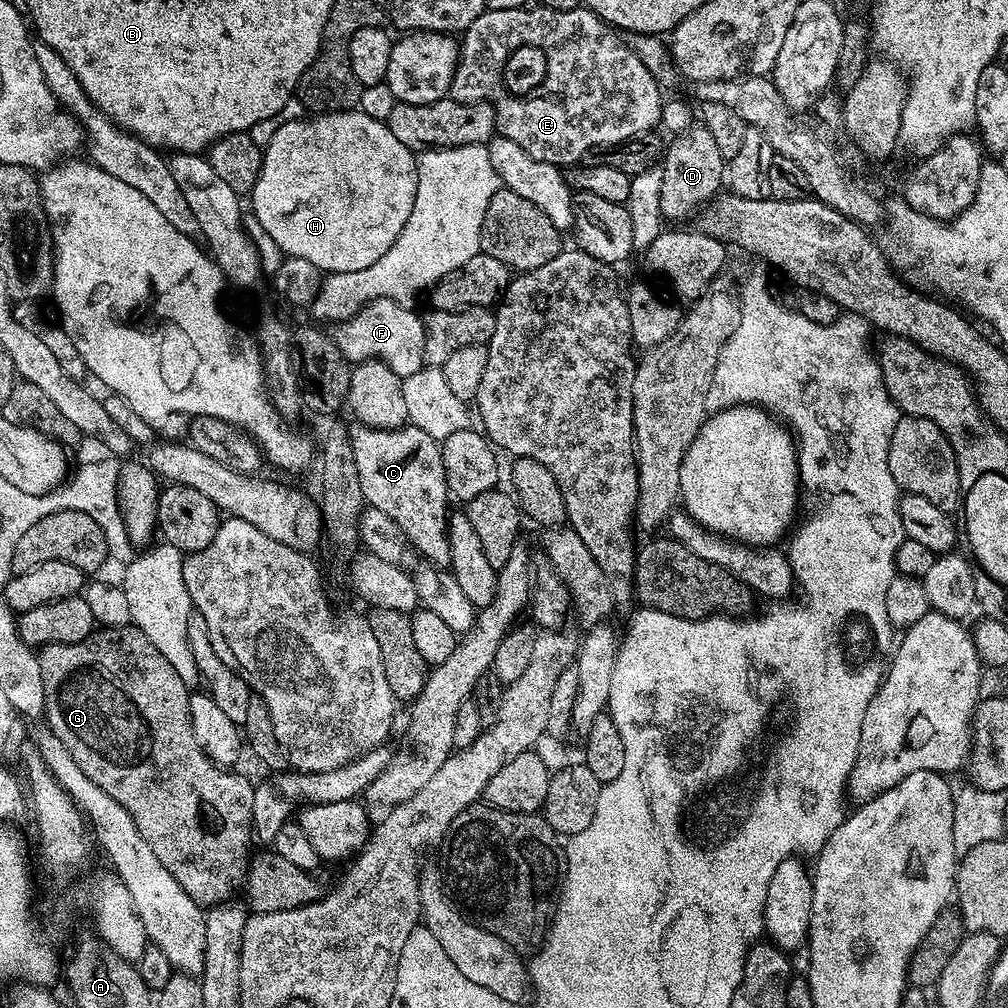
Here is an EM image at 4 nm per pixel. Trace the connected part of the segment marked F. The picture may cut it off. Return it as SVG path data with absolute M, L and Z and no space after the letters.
M374 300L351 320L337 323L333 328L336 329L331 329L332 339L353 366L366 360L380 360L401 378L418 374L418 370L425 367L424 316L416 313L408 304L399 304L397 300Z

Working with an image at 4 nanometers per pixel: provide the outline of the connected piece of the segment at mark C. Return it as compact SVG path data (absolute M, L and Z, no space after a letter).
M356 426L351 429L351 438L354 462L357 463L365 501L392 518L401 528L411 547L428 559L425 561L436 566L450 565L450 497L440 453L441 441L430 438L426 430L418 430L411 426Z

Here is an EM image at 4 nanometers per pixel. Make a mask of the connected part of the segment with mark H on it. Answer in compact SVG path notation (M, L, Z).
M359 110L325 112L313 115L311 118L291 120L280 124L274 135L263 145L260 173L250 193L250 199L252 199L250 212L260 223L260 231L268 234L270 238L274 238L274 242L278 242L280 251L285 257L302 258L313 269L321 268L321 273L324 274L366 270L366 266L374 266L374 262L378 262L378 258L382 258L382 254L386 254L386 250L390 250L390 246L394 246L398 234L402 234L402 230L410 218L410 210L414 206L414 194L416 193L416 161L417 157L414 153L406 146L402 146L402 142L398 142L398 138L394 138L394 134L390 134L385 121L370 118L370 114Z

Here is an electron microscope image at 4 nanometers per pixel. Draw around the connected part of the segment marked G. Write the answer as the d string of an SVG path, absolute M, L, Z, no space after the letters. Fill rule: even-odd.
M125 626L125 627L101 627L99 630L93 631L91 636L87 636L82 642L74 642L73 644L45 644L39 649L38 659L40 662L40 669L42 670L42 686L44 687L44 714L43 719L46 721L46 727L50 729L54 734L58 736L59 741L66 746L66 749L70 752L70 757L74 758L74 762L82 768L83 774L86 774L86 778L90 778L94 782L95 786L100 786L106 794L110 794L111 798L114 798L115 802L126 808L130 816L134 820L134 826L138 828L142 836L150 844L154 854L158 856L162 864L165 866L166 870L172 872L174 878L177 882L182 885L186 894L190 896L198 905L208 906L208 904L220 904L223 905L225 901L229 899L228 895L232 892L232 884L236 884L244 876L244 867L248 864L248 843L252 844L253 830L252 830L252 811L254 810L254 794L255 787L253 782L247 780L244 776L239 776L238 773L232 772L236 770L229 770L227 767L221 766L214 763L206 753L202 750L202 746L198 742L198 738L194 734L194 726L192 725L192 696L190 695L190 689L184 685L182 678L178 678L178 673L174 671L173 666L167 662L166 658L162 656L151 645L151 642L143 634L142 630L136 628L135 626Z

